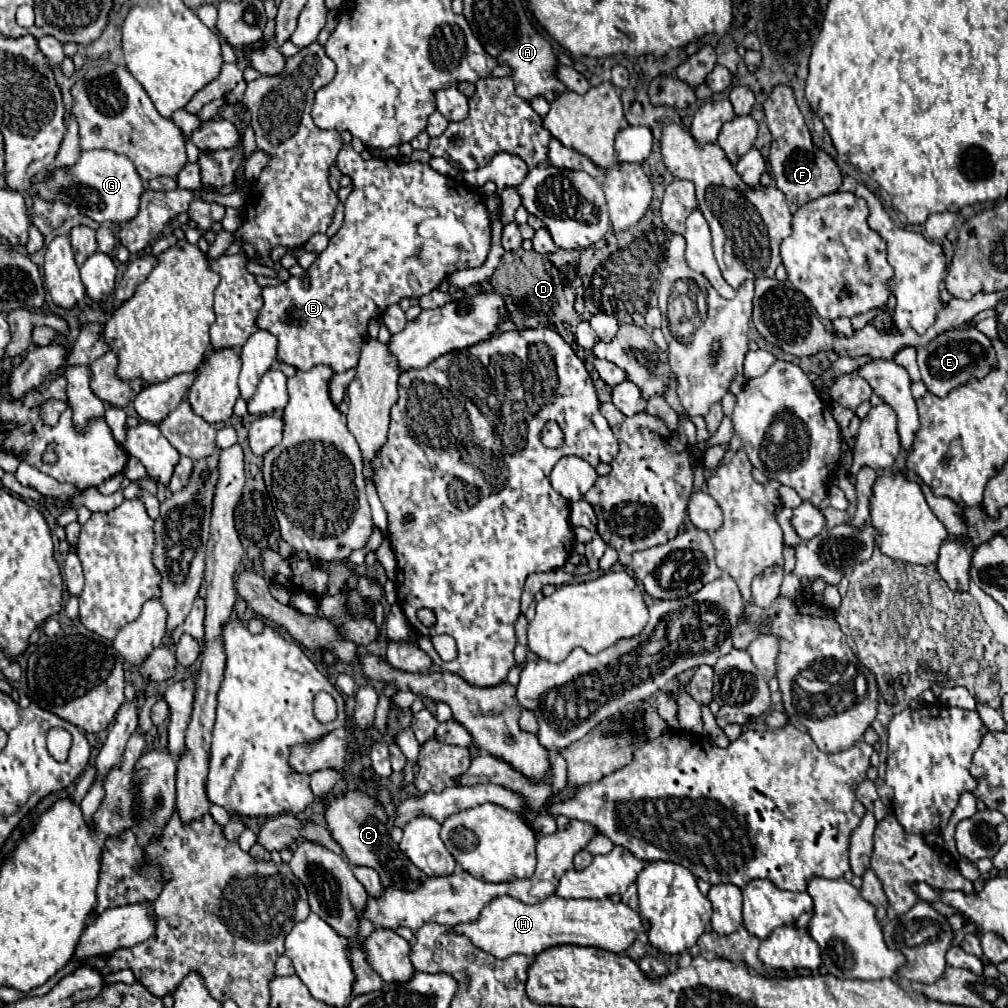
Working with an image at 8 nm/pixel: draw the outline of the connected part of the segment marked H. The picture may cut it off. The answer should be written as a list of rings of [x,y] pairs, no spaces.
[[[555,894],[537,902],[523,904],[511,896],[499,896],[489,902],[481,916],[473,924],[459,924],[455,932],[461,932],[471,938],[471,942],[493,954],[495,958],[507,958],[513,954],[537,956],[547,948],[577,944],[577,946],[597,946],[607,952],[621,954],[633,946],[637,936],[647,934],[651,928],[649,920],[641,918],[639,912],[631,910],[623,902],[605,900],[565,900]]]

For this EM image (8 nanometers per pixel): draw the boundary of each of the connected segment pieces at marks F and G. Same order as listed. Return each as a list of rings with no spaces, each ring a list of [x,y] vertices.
[[[785,84],[775,86],[769,98],[763,102],[763,112],[767,118],[769,132],[773,136],[771,148],[769,148],[771,174],[775,178],[775,186],[785,194],[791,212],[797,212],[797,208],[801,208],[809,200],[815,200],[823,194],[837,192],[843,182],[843,174],[835,164],[835,160],[825,150],[813,144],[811,132],[807,130],[803,114],[797,106],[793,88]]]
[[[89,150],[81,152],[79,160],[71,168],[49,168],[37,174],[31,184],[33,198],[45,202],[63,202],[67,206],[77,206],[85,216],[95,222],[127,222],[139,212],[139,196],[143,192],[143,182],[133,168],[133,162],[121,154],[109,150]]]

